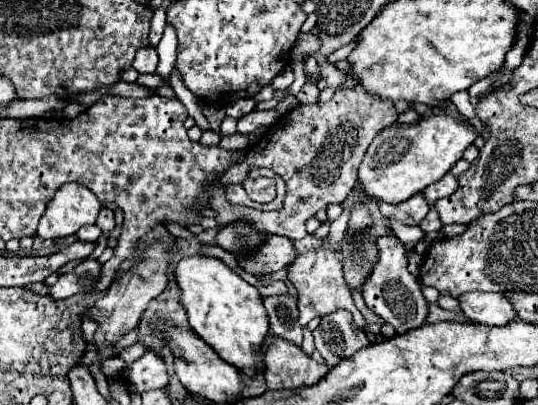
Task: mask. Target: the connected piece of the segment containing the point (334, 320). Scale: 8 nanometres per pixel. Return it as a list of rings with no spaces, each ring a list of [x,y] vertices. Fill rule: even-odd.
[[[334,311],[324,315],[320,325],[312,331],[316,349],[322,353],[324,361],[334,367],[340,359],[352,357],[356,351],[370,343],[364,331],[358,331],[352,323],[350,311]]]

